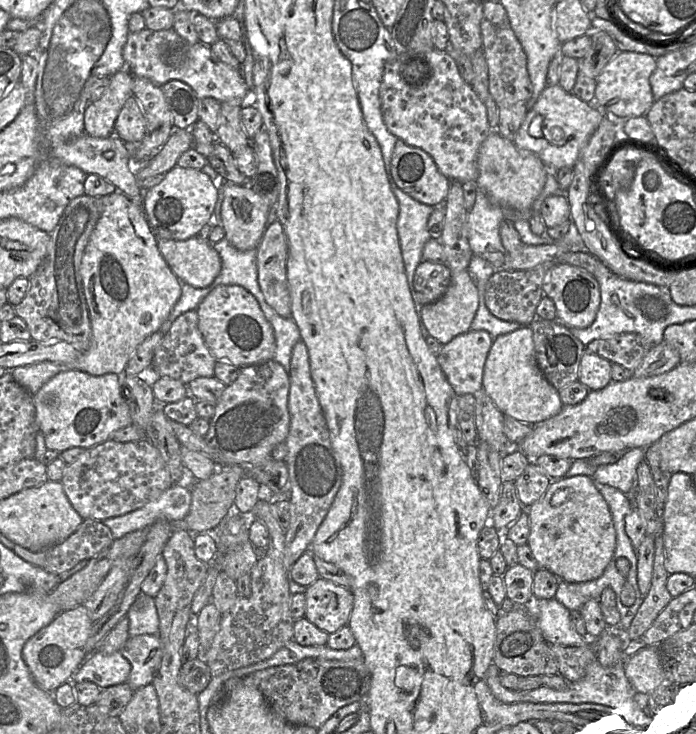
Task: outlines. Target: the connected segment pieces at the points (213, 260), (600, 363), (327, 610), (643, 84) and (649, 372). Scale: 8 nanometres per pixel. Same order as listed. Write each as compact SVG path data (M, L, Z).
M192 237L180 241L157 238L157 243L160 253L182 283L206 288L221 272L221 257L210 242Z
M585 350L580 362L578 381L590 391L605 388L612 381L611 362Z
M318 578L306 588L305 617L327 634L348 625L353 609L352 592L329 580Z
M618 52L596 79L593 104L620 118L644 116L654 103L649 79L656 68L656 58L643 53Z
M662 341L648 351L641 364L632 371L632 377L644 378L664 374L680 363L677 349Z

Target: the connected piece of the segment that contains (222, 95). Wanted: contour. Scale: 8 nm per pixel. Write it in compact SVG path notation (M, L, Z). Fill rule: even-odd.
M144 28L139 32L130 32L123 48L123 57L125 69L134 77L148 79L159 86L179 80L188 84L198 99L212 97L221 103L254 105L254 93L248 88L241 70L217 59L210 46L200 41L189 44L174 28L157 31Z

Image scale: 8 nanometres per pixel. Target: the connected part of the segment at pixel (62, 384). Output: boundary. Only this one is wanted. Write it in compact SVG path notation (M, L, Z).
M80 370L61 371L33 395L33 403L38 431L42 432L47 449L58 452L71 447L93 447L109 440L116 430L132 424L128 403L122 395L118 375L114 373L94 376Z

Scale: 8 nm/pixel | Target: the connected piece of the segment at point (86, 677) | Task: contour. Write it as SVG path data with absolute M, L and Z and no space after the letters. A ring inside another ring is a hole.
M95 651L89 655L73 675L73 684L84 681L95 683L105 689L117 684L126 683L131 672L129 661L121 652L105 654Z

